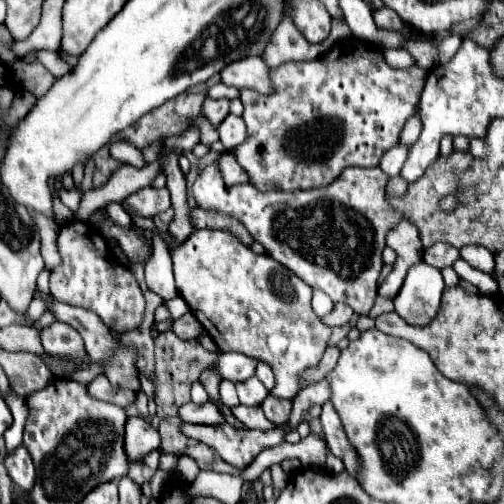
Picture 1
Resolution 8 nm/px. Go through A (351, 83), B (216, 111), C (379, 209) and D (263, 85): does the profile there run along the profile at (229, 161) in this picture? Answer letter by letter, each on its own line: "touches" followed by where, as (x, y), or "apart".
A: touches (242, 168)
B: apart
C: touches (223, 178)
D: apart

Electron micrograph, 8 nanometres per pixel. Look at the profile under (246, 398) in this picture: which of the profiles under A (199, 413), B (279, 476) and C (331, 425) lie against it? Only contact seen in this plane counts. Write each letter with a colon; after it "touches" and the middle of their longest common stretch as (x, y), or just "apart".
A: apart
B: apart
C: apart

